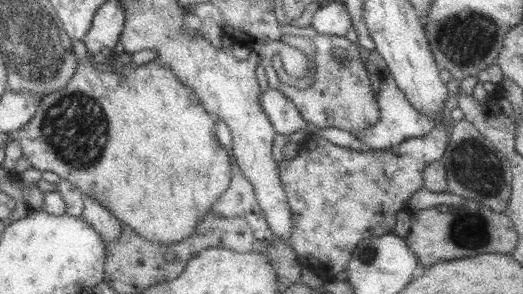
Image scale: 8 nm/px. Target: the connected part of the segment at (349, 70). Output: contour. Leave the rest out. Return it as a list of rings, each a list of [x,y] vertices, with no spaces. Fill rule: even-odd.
[[[281,21],[279,30],[284,36],[293,37],[295,40],[310,41],[313,44],[316,63],[315,78],[310,86],[302,85],[300,89],[297,89],[291,83],[284,84],[280,82],[271,63],[273,55],[279,55],[283,69],[291,80],[296,77],[301,80],[304,79],[304,73],[308,69],[308,59],[302,51],[291,45],[286,45],[280,41],[265,42],[256,45],[255,50],[259,58],[258,64],[265,70],[268,88],[275,89],[281,95],[287,97],[299,111],[302,119],[318,128],[336,127],[352,134],[377,123],[379,107],[368,81],[370,68],[367,68],[365,63],[360,62],[356,44],[345,38],[345,36],[338,37],[316,33],[310,26],[295,27]]]

